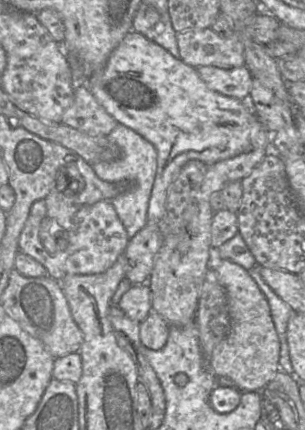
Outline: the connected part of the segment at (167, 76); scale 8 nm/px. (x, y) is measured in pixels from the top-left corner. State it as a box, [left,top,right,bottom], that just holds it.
[86,32,254,224]

